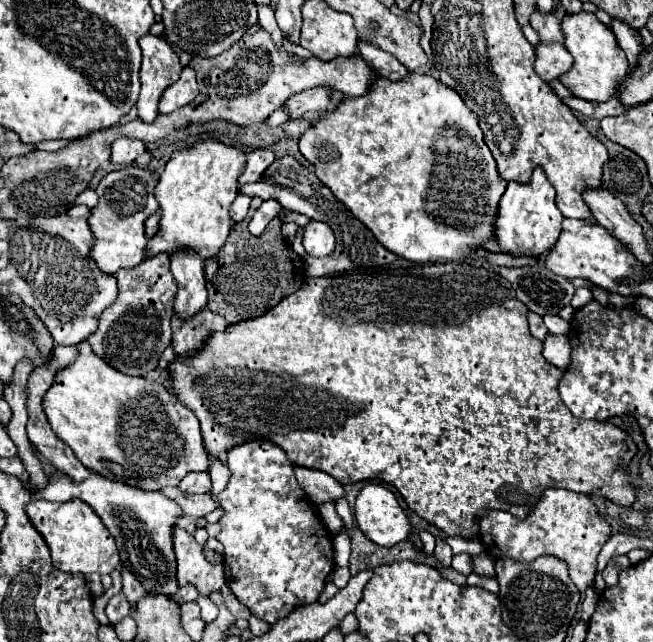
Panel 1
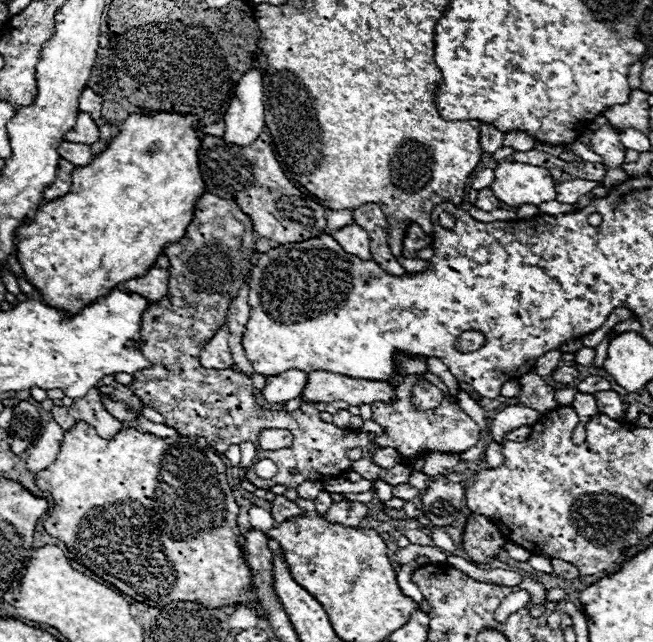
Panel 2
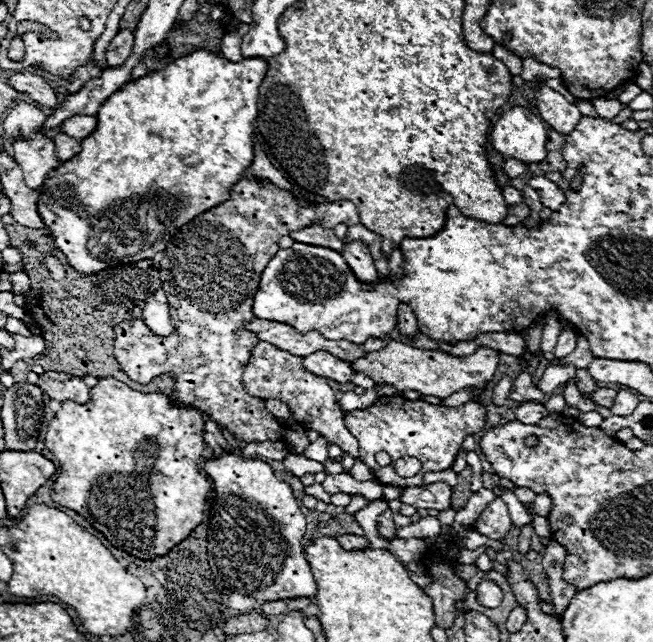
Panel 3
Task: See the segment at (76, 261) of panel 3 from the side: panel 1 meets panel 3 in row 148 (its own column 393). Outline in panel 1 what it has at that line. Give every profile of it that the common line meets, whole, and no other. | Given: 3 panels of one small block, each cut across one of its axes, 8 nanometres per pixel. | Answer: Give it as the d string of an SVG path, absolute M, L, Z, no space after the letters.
M410 72L410 76L398 80L398 82L390 82L384 78L376 78L368 92L360 98L348 98L344 96L342 102L336 106L334 112L330 112L328 116L320 118L316 124L312 124L298 140L298 148L300 154L316 168L314 174L332 190L332 194L366 226L372 230L372 234L376 236L376 240L388 248L390 252L394 252L400 258L412 260L412 262L462 262L466 256L472 256L478 252L482 242L492 240L492 220L496 220L496 204L500 202L500 196L504 194L506 184L500 180L498 172L496 172L496 162L488 150L488 146L482 140L482 132L476 120L476 114L464 104L464 100L460 100L460 96L448 88L446 84L442 84L440 80L434 80L432 76L426 74L416 74Z

